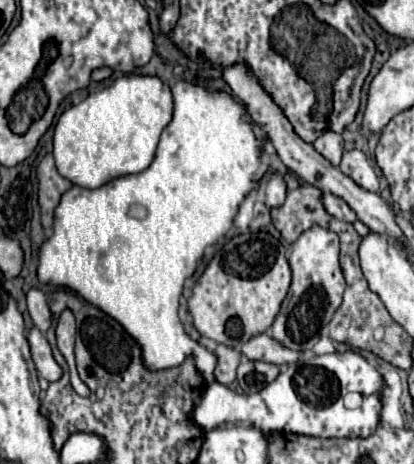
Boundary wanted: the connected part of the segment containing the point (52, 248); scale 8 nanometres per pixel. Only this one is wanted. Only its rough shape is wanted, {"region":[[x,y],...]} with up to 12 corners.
{"region":[[174,84],[154,162],[72,186],[38,280],[118,320],[150,370],[216,356],[184,280],[258,186],[224,90]]}

